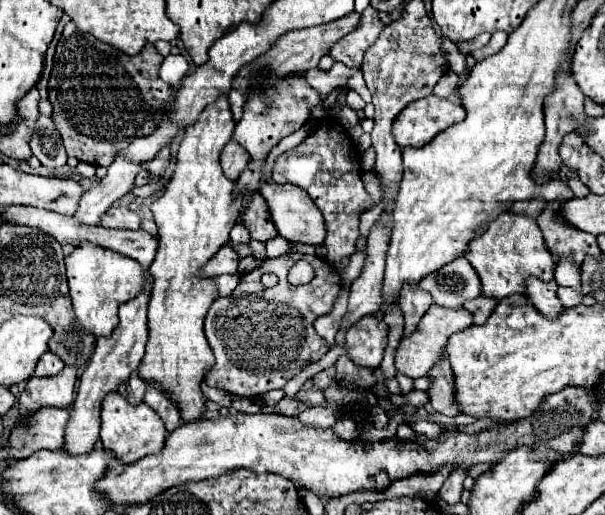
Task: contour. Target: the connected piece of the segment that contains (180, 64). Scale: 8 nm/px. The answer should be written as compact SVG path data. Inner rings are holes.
M169 54L161 66L161 78L171 86L179 86L187 70L189 70L189 62L185 60L185 56Z

